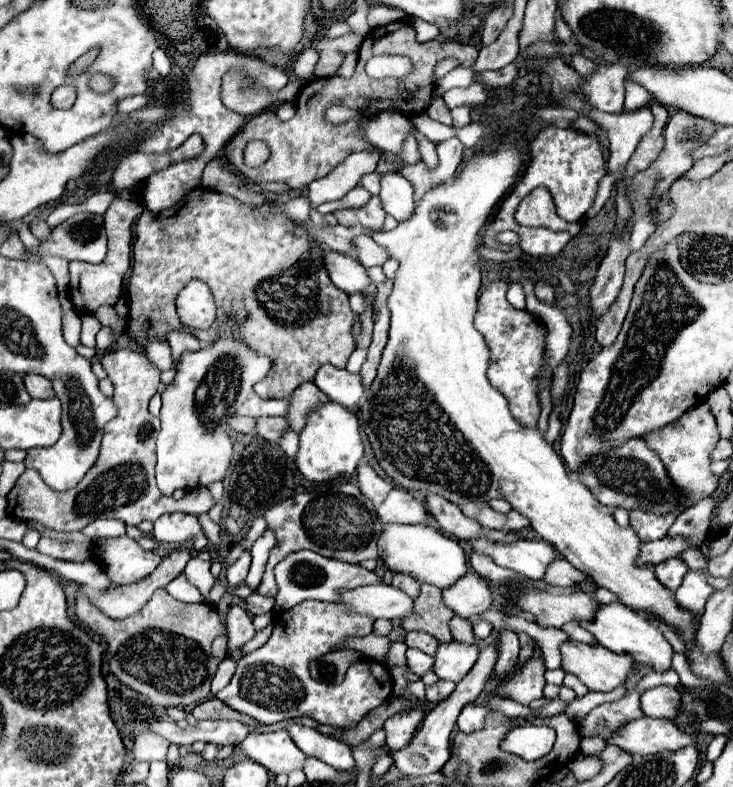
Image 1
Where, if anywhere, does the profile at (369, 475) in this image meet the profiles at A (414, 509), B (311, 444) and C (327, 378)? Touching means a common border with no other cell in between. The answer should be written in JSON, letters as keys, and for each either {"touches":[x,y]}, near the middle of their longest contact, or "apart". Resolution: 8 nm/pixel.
{"A":{"touches":[385,498]},"B":{"touches":[356,467]},"C":"apart"}

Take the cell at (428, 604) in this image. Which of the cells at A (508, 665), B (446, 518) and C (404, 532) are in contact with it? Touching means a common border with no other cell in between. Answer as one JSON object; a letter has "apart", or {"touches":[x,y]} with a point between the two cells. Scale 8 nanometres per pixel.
{"A":"apart","B":"apart","C":{"touches":[433,585]}}

